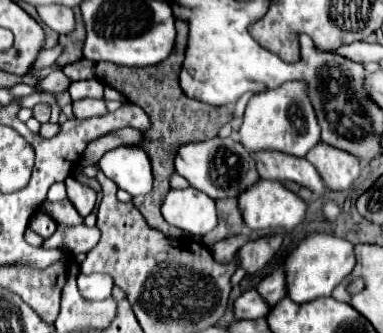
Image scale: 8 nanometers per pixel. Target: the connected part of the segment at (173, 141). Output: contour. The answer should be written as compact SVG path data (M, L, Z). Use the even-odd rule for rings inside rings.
M175 19L175 27L177 27L177 45L173 49L173 53L157 63L157 65L149 65L149 67L123 67L123 65L115 65L115 63L97 63L95 69L97 69L97 77L115 87L117 91L121 91L125 95L127 101L135 103L135 105L141 105L141 109L149 115L151 119L151 129L143 133L143 143L141 143L141 149L147 151L149 159L151 159L151 165L153 165L153 177L155 177L155 183L153 183L153 191L149 195L143 195L143 197L133 197L133 205L141 211L141 215L145 217L145 221L165 233L167 237L183 237L183 233L169 225L163 215L161 215L161 201L165 199L165 193L169 193L169 177L173 175L173 157L177 153L177 149L185 143L195 143L195 141L207 141L207 139L213 139L217 135L217 131L227 123L231 121L231 115L227 111L227 107L211 107L211 105L205 105L197 99L189 99L185 97L185 93L181 91L179 87L179 71L181 71L181 65L183 65L183 59L185 59L185 49L187 49L187 39L189 39L189 27L183 19Z

